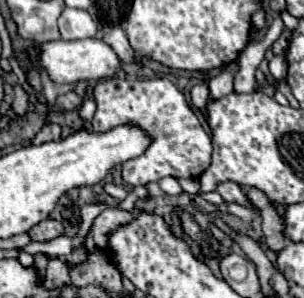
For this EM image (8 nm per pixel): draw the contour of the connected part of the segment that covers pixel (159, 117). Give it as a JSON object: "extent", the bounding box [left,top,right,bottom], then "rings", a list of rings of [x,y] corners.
{"extent":[92,78,212,186],"rings":[[[168,78],[100,80],[94,86],[92,94],[98,104],[98,112],[92,118],[92,128],[96,132],[108,132],[116,126],[134,124],[142,128],[152,140],[144,154],[122,164],[122,178],[128,186],[146,186],[166,176],[198,178],[210,166],[212,138],[202,128],[200,120],[188,106],[184,94]]]}

